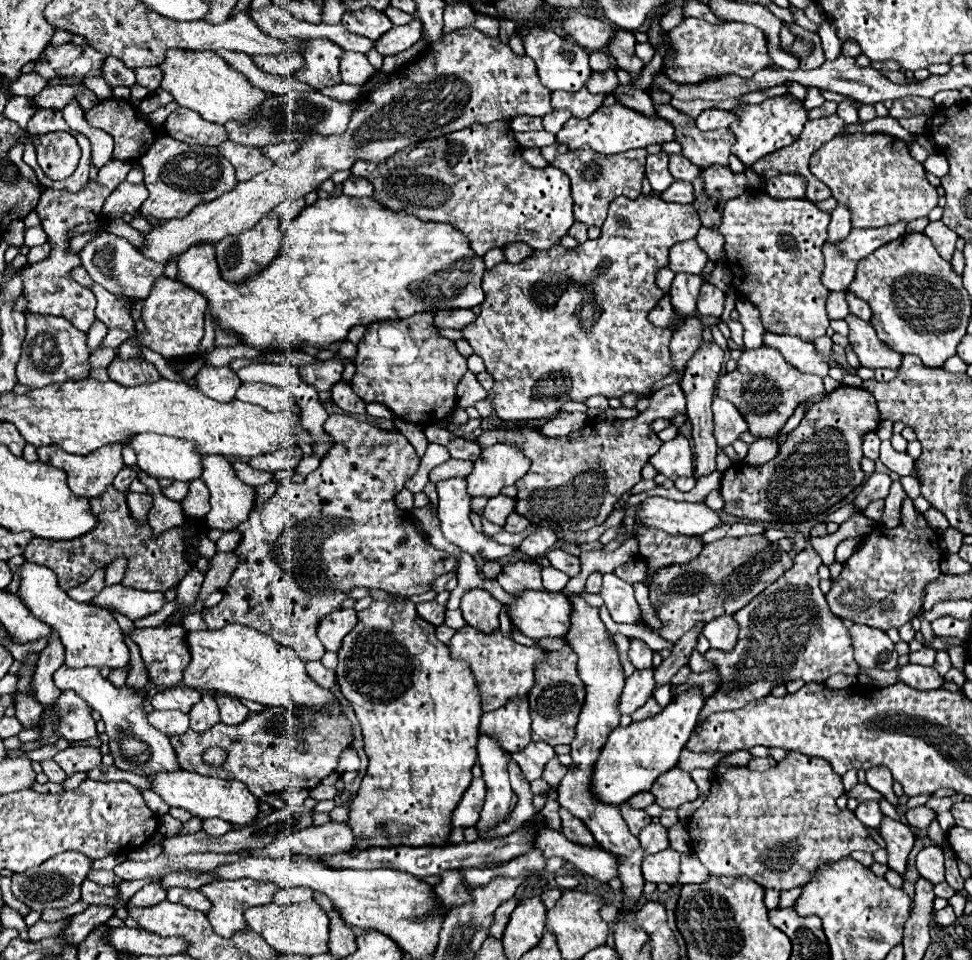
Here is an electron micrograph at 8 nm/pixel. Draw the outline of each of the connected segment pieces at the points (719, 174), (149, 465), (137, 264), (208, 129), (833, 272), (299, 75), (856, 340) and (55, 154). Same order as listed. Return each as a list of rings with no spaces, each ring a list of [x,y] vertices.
[[[711,165],[701,171],[701,175],[693,181],[695,201],[693,209],[699,213],[701,223],[709,229],[717,229],[721,225],[721,211],[727,199],[739,197],[745,189],[733,181],[733,171],[723,165]]]
[[[141,433],[133,435],[133,439],[123,445],[137,453],[139,469],[157,479],[171,477],[177,481],[193,481],[201,475],[201,455],[195,451],[191,441]]]
[[[99,231],[81,251],[81,263],[87,269],[87,273],[91,275],[91,279],[99,285],[103,285],[107,291],[111,293],[121,293],[121,295],[129,295],[135,299],[145,299],[155,283],[157,277],[163,275],[165,267],[157,265],[149,259],[145,259],[141,255],[141,251],[137,247],[133,247],[127,239],[111,235],[107,231]]]
[[[179,107],[175,113],[171,113],[165,121],[167,133],[183,143],[197,143],[197,145],[219,145],[227,139],[225,127],[217,123],[205,123],[201,117],[191,117],[191,111],[185,107]]]
[[[893,223],[889,227],[879,229],[851,229],[849,237],[837,245],[823,245],[825,269],[823,269],[823,283],[831,291],[845,291],[847,285],[855,277],[855,265],[859,259],[867,257],[881,245],[905,235],[907,223]]]
[[[309,39],[305,47],[305,69],[293,73],[295,79],[305,81],[313,89],[323,89],[327,85],[341,83],[339,75],[339,59],[341,59],[341,47],[327,39]]]
[[[849,315],[845,321],[849,325],[849,343],[863,367],[899,369],[901,355],[897,355],[897,351],[893,351],[891,347],[885,347],[877,339],[871,323],[865,323],[863,319],[857,319],[855,315]]]
[[[55,131],[43,135],[37,141],[37,157],[39,157],[39,165],[43,169],[49,169],[51,177],[67,179],[77,169],[81,149],[77,145],[77,139],[71,133]]]

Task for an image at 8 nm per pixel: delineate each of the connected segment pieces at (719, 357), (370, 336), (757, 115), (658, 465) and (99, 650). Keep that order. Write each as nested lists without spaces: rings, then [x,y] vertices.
[[[701,341],[695,355],[687,361],[687,369],[681,379],[681,389],[687,397],[687,417],[693,423],[693,445],[695,445],[695,479],[701,475],[709,475],[715,471],[715,457],[717,457],[717,445],[713,439],[713,413],[711,413],[711,401],[715,395],[715,383],[719,379],[719,369],[723,365],[725,353],[715,341]]]
[[[425,311],[403,321],[371,323],[357,349],[357,371],[351,385],[365,403],[383,403],[395,417],[419,425],[439,423],[453,413],[457,405],[455,387],[467,373],[467,359],[451,339],[437,333],[433,313]]]
[[[773,97],[773,99],[765,99],[759,105],[741,105],[735,107],[733,113],[739,117],[729,129],[735,135],[735,145],[731,147],[731,153],[745,165],[751,167],[753,163],[757,163],[761,157],[791,145],[799,133],[803,131],[803,125],[807,123],[807,111],[801,103],[783,99],[783,97]]]
[[[683,435],[661,445],[661,449],[649,459],[649,463],[667,479],[691,477],[693,475],[693,453],[691,445]]]
[[[23,563],[19,567],[19,589],[17,595],[21,603],[31,611],[33,617],[47,623],[57,635],[61,635],[61,643],[65,647],[65,665],[67,667],[123,667],[129,663],[129,649],[125,645],[123,633],[117,621],[109,611],[93,607],[91,603],[79,603],[71,599],[65,591],[59,589],[55,573],[49,567],[37,563]]]

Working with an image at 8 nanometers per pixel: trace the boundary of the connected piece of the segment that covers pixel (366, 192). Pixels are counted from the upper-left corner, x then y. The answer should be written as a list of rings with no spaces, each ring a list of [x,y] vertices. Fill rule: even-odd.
[[[349,177],[343,183],[343,193],[347,197],[371,197],[373,195],[373,185],[365,177]]]

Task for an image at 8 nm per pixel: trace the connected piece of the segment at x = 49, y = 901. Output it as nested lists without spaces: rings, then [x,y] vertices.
[[[65,851],[59,853],[51,859],[47,859],[43,865],[27,869],[23,873],[13,873],[11,877],[11,891],[13,895],[25,903],[29,909],[33,911],[41,911],[41,909],[63,909],[69,907],[73,903],[79,901],[79,887],[83,883],[83,879],[89,873],[89,857],[77,853],[77,851]]]

